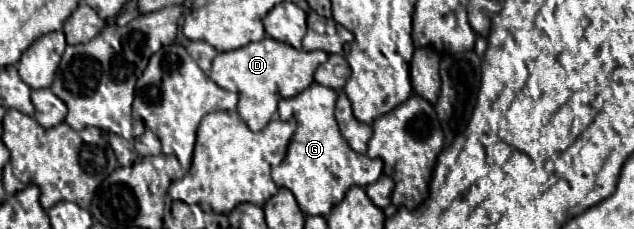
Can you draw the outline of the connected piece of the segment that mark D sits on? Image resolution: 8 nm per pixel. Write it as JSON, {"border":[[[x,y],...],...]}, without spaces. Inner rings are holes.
{"border":[[[265,37],[257,43],[249,43],[245,47],[219,53],[213,59],[209,77],[221,89],[239,93],[237,111],[241,119],[247,123],[251,131],[261,131],[269,121],[273,121],[279,99],[293,97],[307,89],[313,83],[315,69],[325,61],[325,51],[299,51],[295,47],[287,47],[287,43],[279,43],[271,37]]]}

